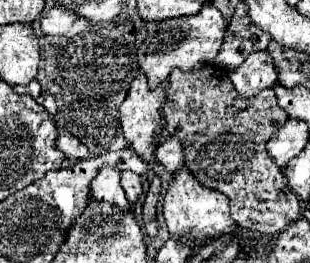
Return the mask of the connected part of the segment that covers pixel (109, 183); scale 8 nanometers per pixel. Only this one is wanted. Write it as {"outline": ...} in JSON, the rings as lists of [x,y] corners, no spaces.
{"outline":[[[104,167],[90,187],[92,187],[92,199],[116,205],[120,211],[132,211],[132,205],[128,203],[126,193],[120,187],[120,171]]]}

